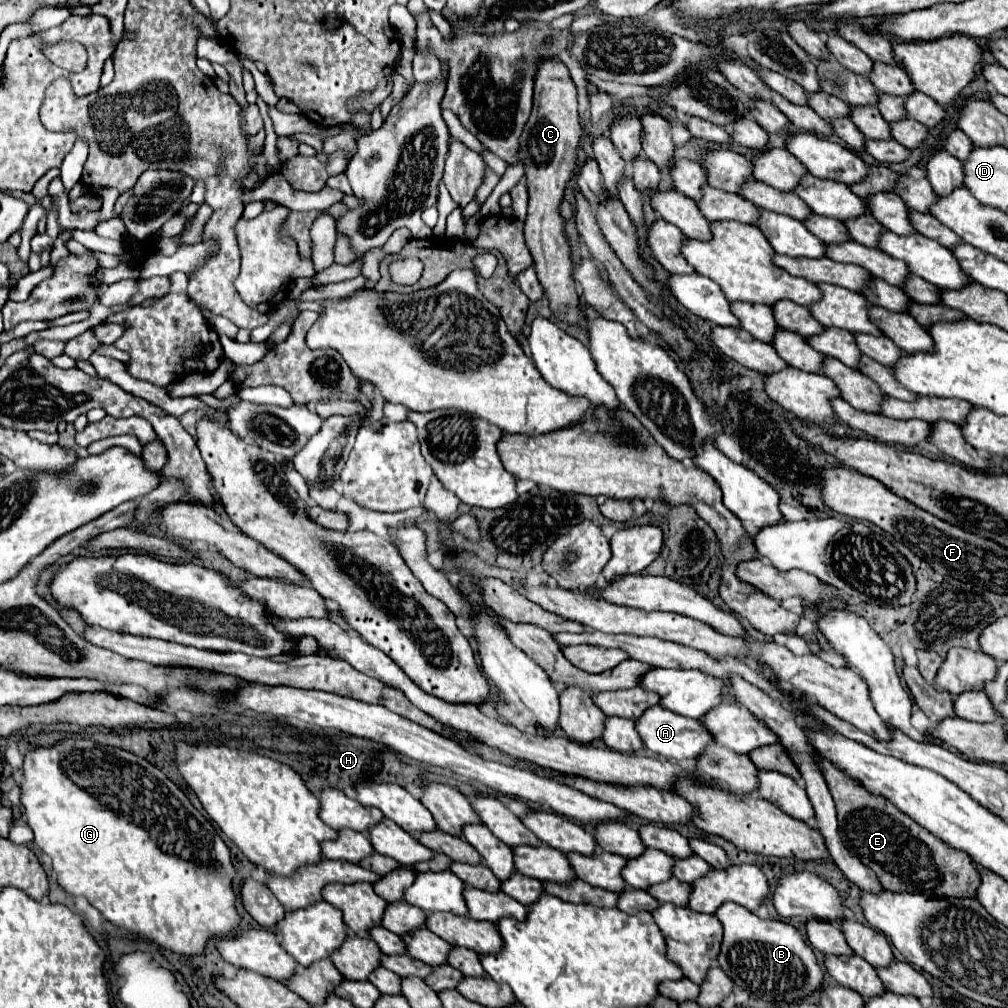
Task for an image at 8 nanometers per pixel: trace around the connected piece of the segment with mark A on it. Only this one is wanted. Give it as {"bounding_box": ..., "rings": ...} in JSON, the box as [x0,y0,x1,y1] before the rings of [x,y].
{"bounding_box":[636,706,714,771],"rings":[[[660,706],[648,708],[636,720],[636,728],[640,730],[640,736],[642,736],[642,742],[646,744],[646,748],[650,748],[654,754],[662,754],[666,758],[672,758],[680,766],[691,771],[696,770],[697,759],[704,754],[706,746],[710,742],[714,742],[712,734],[708,732],[708,728],[702,722],[698,722],[694,718],[680,716],[680,714],[670,712],[670,710],[664,710]]]}

